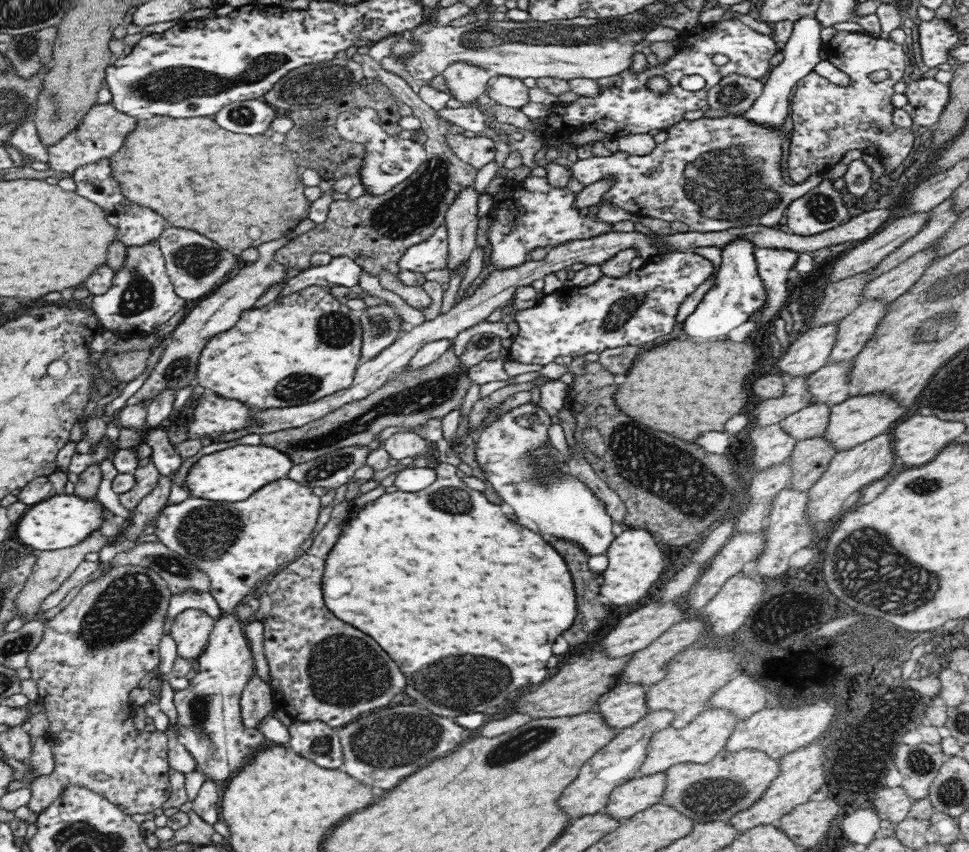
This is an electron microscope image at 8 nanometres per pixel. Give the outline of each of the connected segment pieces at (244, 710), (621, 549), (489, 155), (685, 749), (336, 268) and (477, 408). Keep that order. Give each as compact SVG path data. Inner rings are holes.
M254 663L254 672L248 678L244 690L240 695L240 717L245 728L255 728L259 720L268 715L273 708L273 695L271 687L257 674Z
M625 527L606 548L605 554L608 557L608 565L599 573L603 578L599 594L604 601L608 600L614 605L643 600L650 586L655 580L658 582L660 574L664 572L664 554L646 529Z
M458 130L449 132L444 137L452 153L476 170L494 160L494 141L488 137L468 138Z
M707 708L684 728L675 729L668 726L653 733L650 742L648 742L646 758L638 768L637 776L643 777L665 772L675 764L706 764L710 762L720 751L724 751L724 744L726 744L728 736L732 734L738 721L728 710Z
M348 255L334 256L324 266L309 266L303 271L292 273L284 282L278 297L284 298L312 285L323 288L332 286L354 287L358 285L362 273L361 266L353 258Z
M540 378L526 383L511 384L492 392L489 396L480 396L469 412L469 430L474 430L488 416L489 412L518 392L530 391Z

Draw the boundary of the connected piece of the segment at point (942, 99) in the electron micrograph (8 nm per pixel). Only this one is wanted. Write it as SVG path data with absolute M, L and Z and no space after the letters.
M934 78L910 81L903 92L907 103L902 107L912 118L914 128L934 128L948 104L948 85Z

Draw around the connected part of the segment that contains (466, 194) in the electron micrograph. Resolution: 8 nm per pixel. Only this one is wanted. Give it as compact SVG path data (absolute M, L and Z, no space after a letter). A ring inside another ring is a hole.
M466 186L456 194L445 216L448 239L449 270L456 270L468 260L470 252L476 248L476 228L478 226L478 199L480 194L473 186Z

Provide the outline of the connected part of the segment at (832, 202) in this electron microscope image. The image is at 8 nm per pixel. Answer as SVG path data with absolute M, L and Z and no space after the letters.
M823 179L811 191L788 204L785 214L790 232L816 234L848 222L847 198L845 191L834 188L832 180Z

